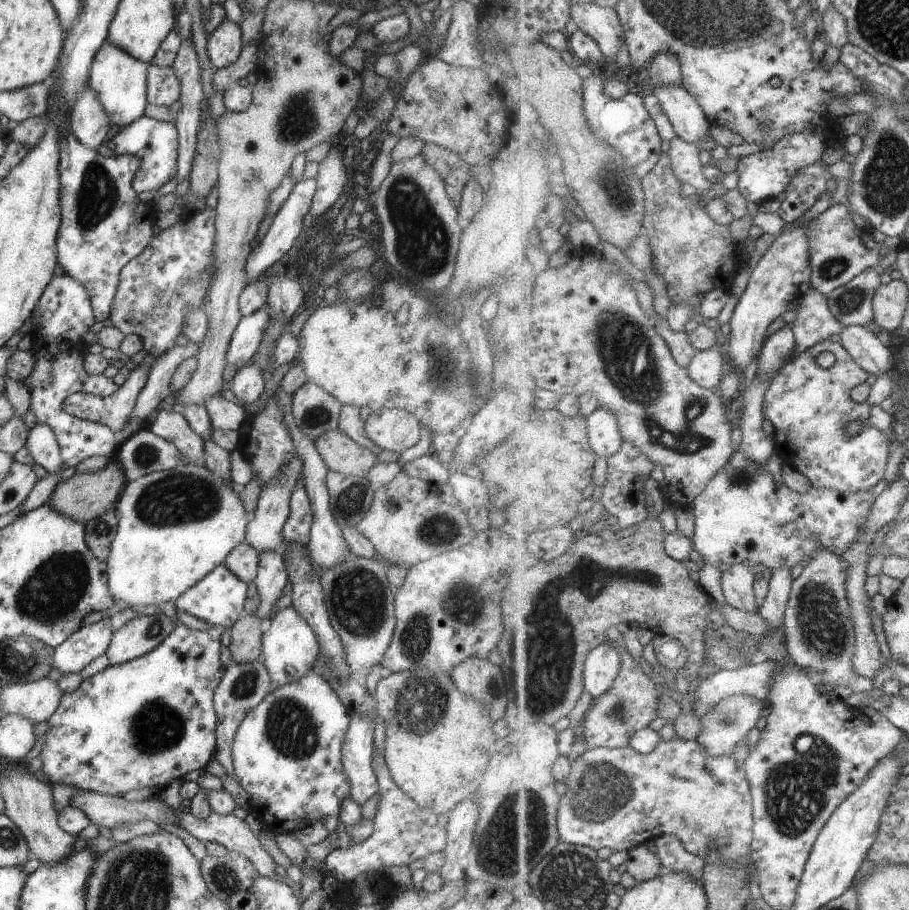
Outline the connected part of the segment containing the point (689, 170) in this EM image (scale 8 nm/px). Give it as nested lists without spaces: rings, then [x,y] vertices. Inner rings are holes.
[[[675,138],[668,150],[675,176],[681,180],[681,184],[688,184],[695,190],[711,190],[715,183],[709,182],[703,174],[701,160],[699,160],[700,149],[681,138]]]

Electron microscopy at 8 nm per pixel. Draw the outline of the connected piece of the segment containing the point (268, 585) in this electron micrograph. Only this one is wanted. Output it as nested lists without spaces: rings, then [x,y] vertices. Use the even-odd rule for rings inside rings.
[[[265,550],[258,554],[258,564],[254,594],[258,596],[258,606],[253,614],[257,620],[269,619],[273,616],[273,606],[282,596],[283,587],[287,582],[287,570],[283,565],[282,556],[273,550]]]

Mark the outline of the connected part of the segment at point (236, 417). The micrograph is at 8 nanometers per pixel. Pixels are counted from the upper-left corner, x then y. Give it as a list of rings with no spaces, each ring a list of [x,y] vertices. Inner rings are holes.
[[[220,393],[209,396],[204,408],[213,430],[238,430],[249,416],[241,405],[227,402]]]

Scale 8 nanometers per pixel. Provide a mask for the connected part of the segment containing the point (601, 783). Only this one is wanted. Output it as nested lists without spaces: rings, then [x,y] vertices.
[[[676,734],[671,740],[662,739],[662,744],[659,744],[650,754],[640,754],[631,747],[623,749],[588,749],[582,755],[575,758],[572,764],[571,774],[569,774],[569,778],[567,778],[566,784],[562,788],[564,798],[558,809],[558,828],[561,841],[568,844],[590,847],[597,852],[608,847],[616,853],[619,851],[629,852],[642,846],[647,841],[655,841],[665,834],[671,834],[681,842],[687,852],[703,860],[707,858],[707,854],[710,854],[713,848],[715,850],[719,848],[721,860],[727,866],[737,866],[737,864],[749,866],[751,864],[749,854],[752,854],[752,843],[754,842],[753,800],[751,798],[750,783],[747,782],[746,775],[737,765],[733,757],[711,756],[711,754],[707,754],[707,750],[703,750],[703,746],[699,742],[696,742],[696,740],[682,740]]]

